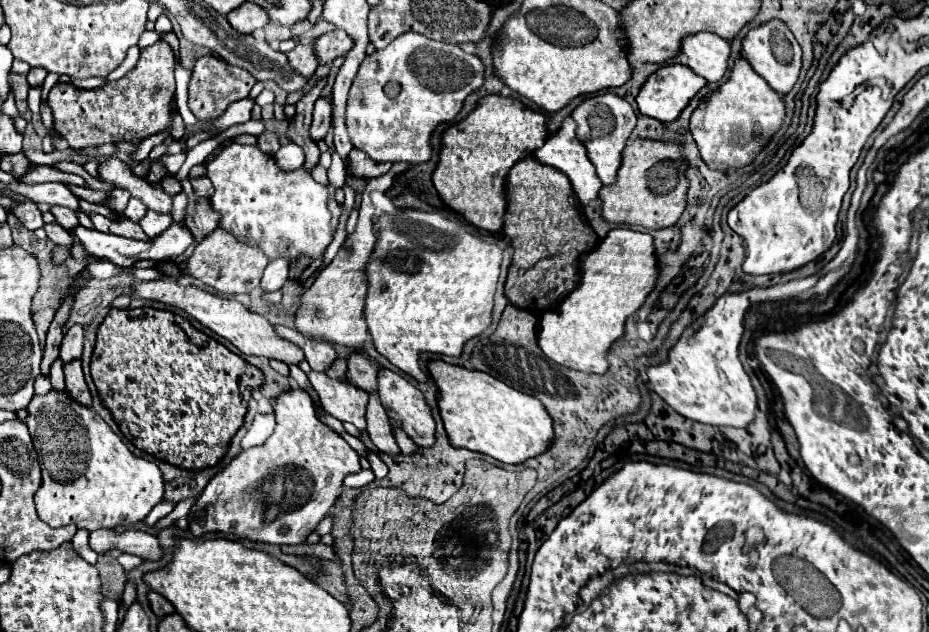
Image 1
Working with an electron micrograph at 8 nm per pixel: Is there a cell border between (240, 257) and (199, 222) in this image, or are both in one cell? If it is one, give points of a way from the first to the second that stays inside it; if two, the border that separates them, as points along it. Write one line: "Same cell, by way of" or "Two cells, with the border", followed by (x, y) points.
Two cells, with the border (187, 262), (194, 253), (196, 246), (208, 234), (211, 234), (219, 227)

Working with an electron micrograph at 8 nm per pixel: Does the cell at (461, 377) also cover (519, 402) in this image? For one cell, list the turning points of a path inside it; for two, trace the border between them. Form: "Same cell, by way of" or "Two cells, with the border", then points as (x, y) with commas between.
Same cell, by way of (489, 391)

